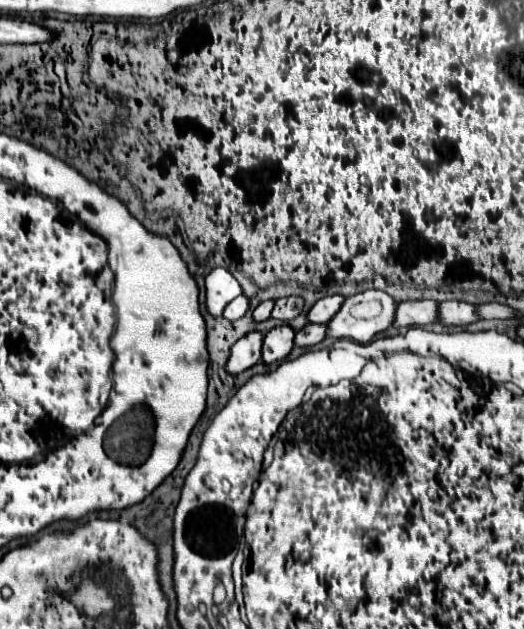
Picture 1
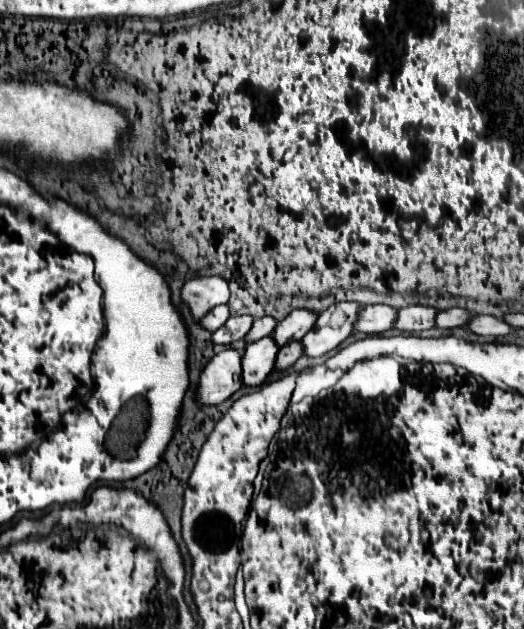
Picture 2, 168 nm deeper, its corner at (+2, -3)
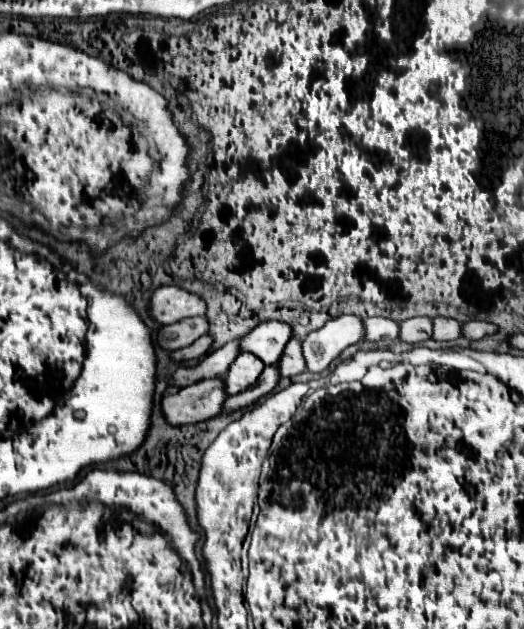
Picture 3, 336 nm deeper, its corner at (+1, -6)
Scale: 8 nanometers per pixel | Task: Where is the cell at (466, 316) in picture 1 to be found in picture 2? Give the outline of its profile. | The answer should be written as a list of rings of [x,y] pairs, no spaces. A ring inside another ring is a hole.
[[[409,306],[401,308],[401,316],[397,318],[397,328],[403,332],[423,332],[435,328],[435,318],[441,310],[433,306]]]

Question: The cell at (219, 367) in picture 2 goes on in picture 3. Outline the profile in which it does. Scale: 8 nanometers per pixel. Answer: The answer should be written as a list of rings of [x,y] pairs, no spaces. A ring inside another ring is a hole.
[[[204,379],[176,393],[166,393],[160,401],[162,415],[168,425],[190,425],[206,421],[220,413],[220,407],[226,399],[222,393],[222,379]]]

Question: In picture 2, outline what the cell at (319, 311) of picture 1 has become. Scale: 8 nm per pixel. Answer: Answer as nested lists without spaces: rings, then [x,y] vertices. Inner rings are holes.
[[[307,308],[293,310],[283,322],[277,324],[273,338],[277,340],[279,346],[285,346],[289,340],[301,340],[305,332],[313,328],[315,322],[317,322],[317,312],[307,310]]]

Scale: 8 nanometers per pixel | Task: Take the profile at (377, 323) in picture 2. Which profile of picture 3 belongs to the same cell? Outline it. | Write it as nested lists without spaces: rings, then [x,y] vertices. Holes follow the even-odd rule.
[[[342,315],[338,319],[328,321],[318,331],[308,333],[304,337],[304,341],[302,341],[302,355],[306,359],[306,371],[310,371],[310,373],[322,373],[324,369],[328,369],[330,361],[334,361],[348,345],[354,345],[358,341],[362,341],[362,319],[358,319],[354,315]]]

